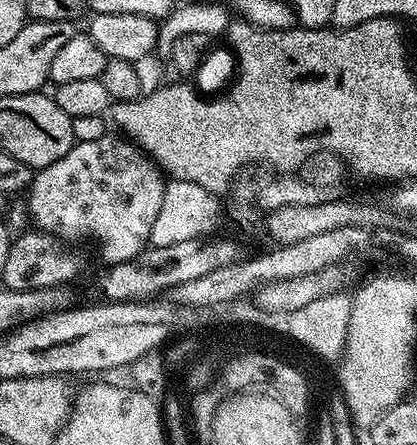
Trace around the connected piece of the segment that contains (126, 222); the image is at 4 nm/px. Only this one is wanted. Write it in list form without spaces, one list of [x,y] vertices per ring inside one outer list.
[[[110,134],[102,135],[97,141],[85,141],[84,143],[76,143],[74,147],[69,149],[69,153],[65,153],[65,157],[61,157],[61,161],[53,161],[53,165],[38,168],[34,172],[33,178],[29,184],[29,190],[26,192],[27,211],[31,214],[31,219],[38,230],[46,232],[48,235],[63,239],[99,239],[99,243],[103,246],[104,264],[120,263],[121,261],[129,261],[134,255],[138,255],[150,244],[151,234],[153,233],[153,225],[157,221],[157,213],[161,210],[161,200],[165,198],[165,189],[167,183],[165,176],[159,166],[156,165],[154,159],[150,155],[145,154],[141,148],[136,147],[130,139],[126,137],[118,137],[119,139],[111,139]]]

